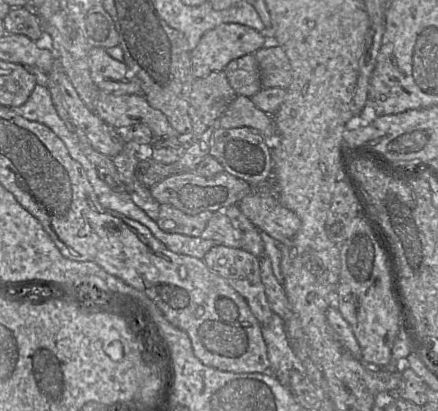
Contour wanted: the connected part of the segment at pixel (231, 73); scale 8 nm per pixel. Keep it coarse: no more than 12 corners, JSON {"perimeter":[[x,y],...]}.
{"perimeter":[[253,53],[232,60],[224,73],[237,95],[262,89]]}

